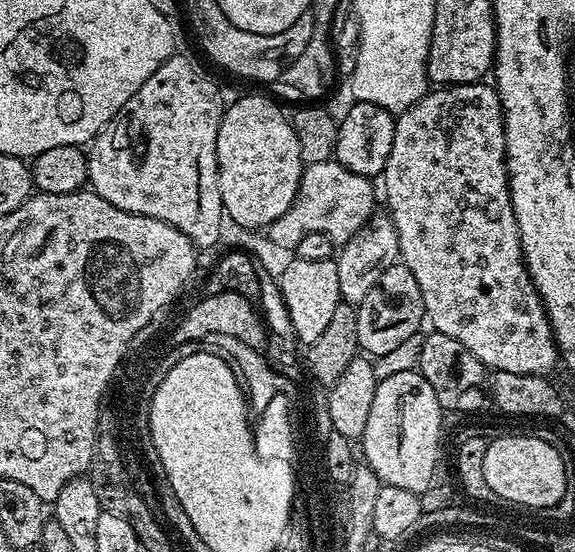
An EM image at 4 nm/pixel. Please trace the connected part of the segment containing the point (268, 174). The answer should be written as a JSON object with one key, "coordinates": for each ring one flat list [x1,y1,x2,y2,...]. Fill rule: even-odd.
{"coordinates":[[244,95,237,103,229,102,220,119,216,142,220,196,224,202,225,216,231,222,233,219,240,227,271,227,275,219,290,209,296,191,300,188,300,177,306,164,298,149,298,137,292,128,292,120,280,112,281,104,276,103,271,103,264,95]]}

